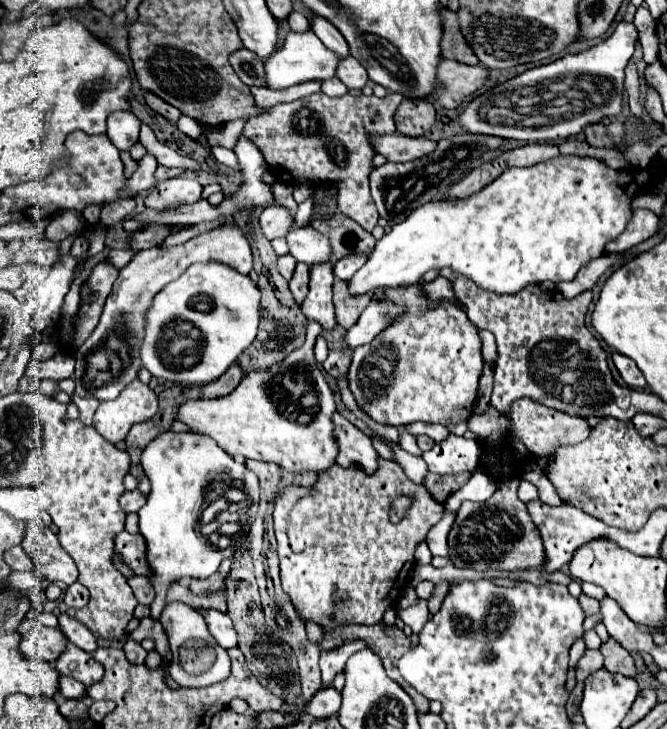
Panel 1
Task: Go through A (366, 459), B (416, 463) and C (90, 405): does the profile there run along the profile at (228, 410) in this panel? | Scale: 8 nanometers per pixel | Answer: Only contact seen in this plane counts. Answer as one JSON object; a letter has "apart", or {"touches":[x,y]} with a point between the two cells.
{"A":{"touches":[335,437]},"B":"apart","C":"apart"}

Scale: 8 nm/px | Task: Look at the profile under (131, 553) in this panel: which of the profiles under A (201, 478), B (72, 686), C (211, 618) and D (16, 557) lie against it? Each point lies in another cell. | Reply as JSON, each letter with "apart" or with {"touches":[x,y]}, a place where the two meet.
{"A":{"touches":[145,554]},"B":"apart","C":"apart","D":"apart"}

